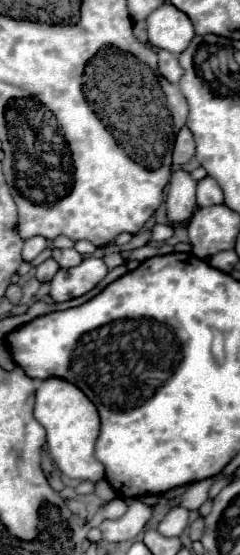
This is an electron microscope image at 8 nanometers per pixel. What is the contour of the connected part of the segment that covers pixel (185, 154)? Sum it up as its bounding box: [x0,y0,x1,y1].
[173,127,195,167]

